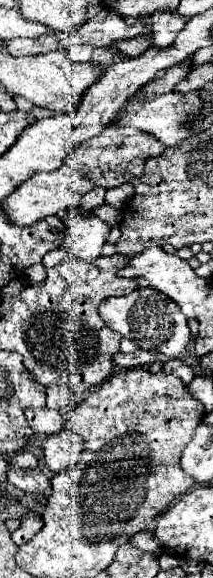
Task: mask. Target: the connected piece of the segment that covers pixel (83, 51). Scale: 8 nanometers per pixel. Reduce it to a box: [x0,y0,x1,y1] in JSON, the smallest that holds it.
[66,45,92,61]

